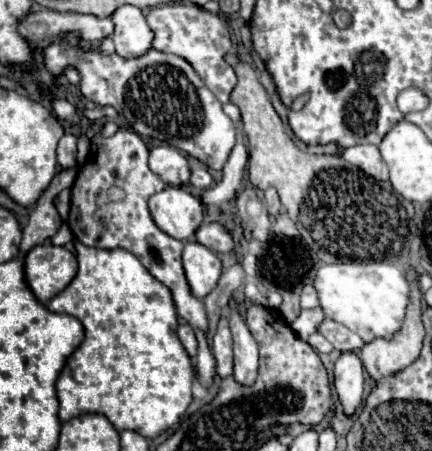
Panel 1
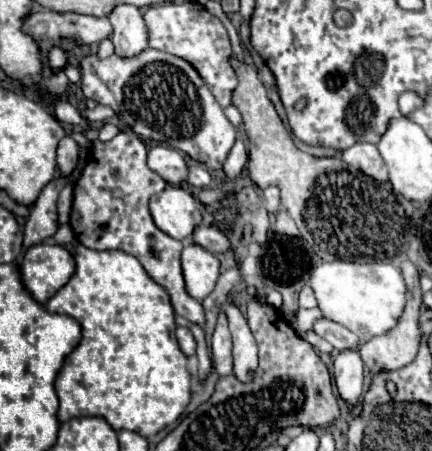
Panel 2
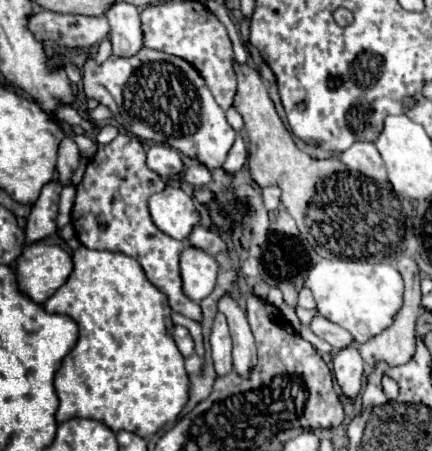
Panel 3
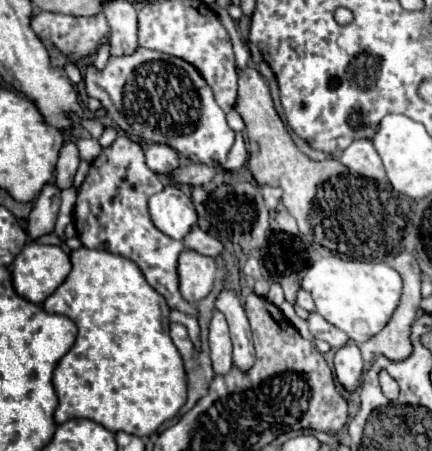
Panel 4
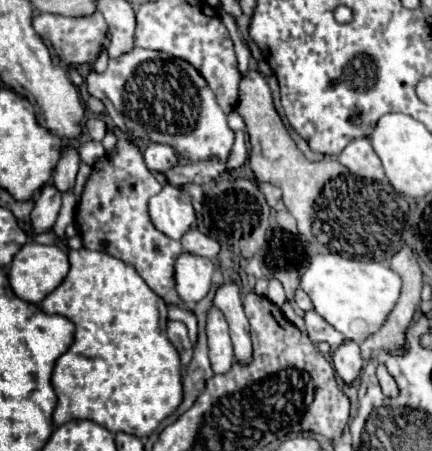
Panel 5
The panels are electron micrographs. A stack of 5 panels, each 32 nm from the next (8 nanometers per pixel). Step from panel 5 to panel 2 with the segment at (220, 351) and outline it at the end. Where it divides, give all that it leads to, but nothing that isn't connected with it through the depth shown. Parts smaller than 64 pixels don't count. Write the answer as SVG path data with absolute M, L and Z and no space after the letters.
M220 314L212 334L212 362L218 376L232 374L232 340L226 316Z

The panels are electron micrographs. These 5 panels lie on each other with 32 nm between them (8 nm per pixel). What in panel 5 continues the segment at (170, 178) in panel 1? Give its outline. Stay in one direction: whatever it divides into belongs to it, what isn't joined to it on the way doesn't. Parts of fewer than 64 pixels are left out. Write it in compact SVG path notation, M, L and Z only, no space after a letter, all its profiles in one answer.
M150 142L148 148L144 150L144 162L152 172L166 172L178 162L178 156L172 146Z

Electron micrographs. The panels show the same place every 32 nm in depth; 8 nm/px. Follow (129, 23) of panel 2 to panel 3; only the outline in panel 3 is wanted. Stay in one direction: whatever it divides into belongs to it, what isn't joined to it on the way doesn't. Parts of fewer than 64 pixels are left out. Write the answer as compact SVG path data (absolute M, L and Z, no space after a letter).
M116 2L106 10L110 22L110 42L114 56L132 56L142 48L140 14L128 2Z

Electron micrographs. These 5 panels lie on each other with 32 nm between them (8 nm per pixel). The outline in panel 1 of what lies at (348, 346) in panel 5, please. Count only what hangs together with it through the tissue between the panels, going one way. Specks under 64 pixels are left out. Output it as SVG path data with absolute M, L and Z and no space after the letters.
M342 352L334 366L334 386L344 412L350 416L362 402L364 366L356 352Z

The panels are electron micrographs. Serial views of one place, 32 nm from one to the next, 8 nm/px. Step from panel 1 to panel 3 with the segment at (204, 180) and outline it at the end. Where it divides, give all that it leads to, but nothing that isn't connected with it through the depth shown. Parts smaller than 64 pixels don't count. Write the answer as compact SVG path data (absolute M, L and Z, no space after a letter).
M192 164L192 166L184 168L180 180L194 186L194 188L204 188L212 182L212 170L206 168L204 164Z

